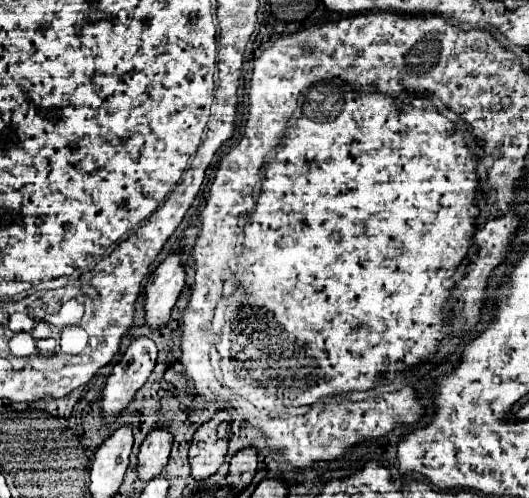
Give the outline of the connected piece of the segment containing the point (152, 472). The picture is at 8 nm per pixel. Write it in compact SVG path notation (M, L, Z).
M153 429L137 455L137 475L141 481L151 481L163 473L163 467L169 461L173 435L167 429Z

